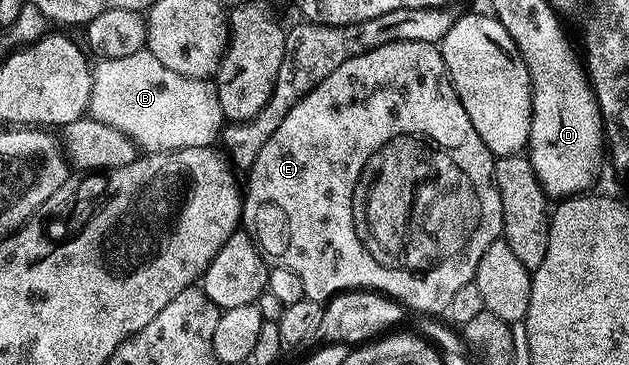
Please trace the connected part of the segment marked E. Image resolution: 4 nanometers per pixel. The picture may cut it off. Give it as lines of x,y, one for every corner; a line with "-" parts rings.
392,42
376,50
368,50
356,58
348,58
344,66
336,66
324,82
317,84
303,100
292,106
292,110
288,110
288,118
276,126
276,134
264,142
260,154
256,154
256,162
248,169
247,176
250,177
246,180
246,186
244,182
240,224
252,233
263,257
275,256
281,267
292,270
300,278
307,300
326,302
338,293
373,290
407,309
442,314
456,290
473,281
484,250
488,250
488,246
501,237
502,207
498,188
494,184
495,159
494,153
484,146
480,134
476,134
476,126
472,126
472,118
468,118
468,110
464,110
452,86
441,47
428,42

